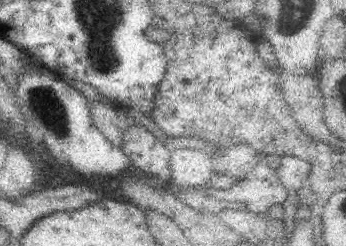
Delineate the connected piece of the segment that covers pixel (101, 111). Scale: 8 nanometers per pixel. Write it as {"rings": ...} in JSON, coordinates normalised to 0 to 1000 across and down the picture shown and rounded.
{"rings":[[[277,411],[257,415],[257,447],[269,512],[286,524],[321,589],[355,610],[355,545],[364,524],[350,516],[347,484],[335,472],[335,435]]]}

